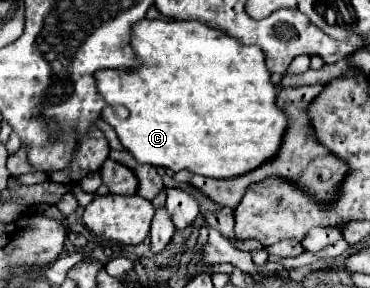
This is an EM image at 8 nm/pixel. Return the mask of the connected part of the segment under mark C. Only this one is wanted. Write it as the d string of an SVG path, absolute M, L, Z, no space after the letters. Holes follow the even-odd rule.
M143 19L133 27L133 39L131 39L131 47L135 51L135 55L139 55L139 59L143 61L135 73L127 73L127 71L99 71L97 73L97 89L103 95L103 99L107 101L107 109L103 111L103 119L117 131L121 143L127 147L127 151L131 151L135 155L135 159L139 163L147 163L147 165L155 165L155 167L167 167L171 171L191 171L195 175L203 175L203 177L213 177L213 179L233 179L239 175L245 175L261 165L265 165L269 159L273 159L277 155L277 151L281 149L281 139L289 127L289 119L285 115L283 109L277 107L277 89L271 83L271 73L265 65L265 53L261 47L257 45L241 45L235 37L227 35L225 31L215 31L209 25L203 25L199 21L149 21ZM123 105L129 111L127 119L119 119L119 115L115 113L115 107Z

